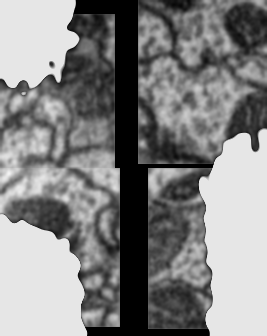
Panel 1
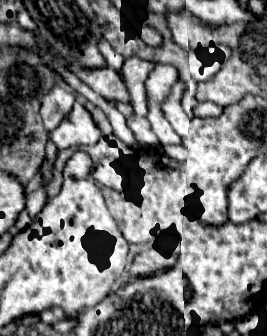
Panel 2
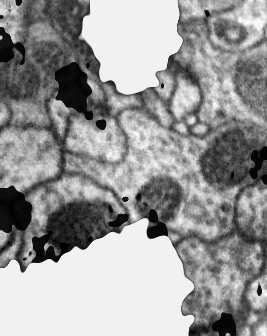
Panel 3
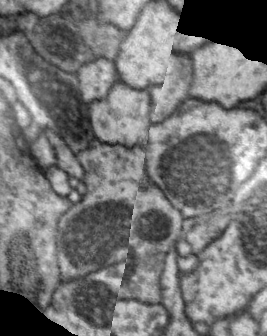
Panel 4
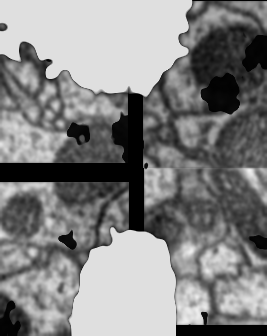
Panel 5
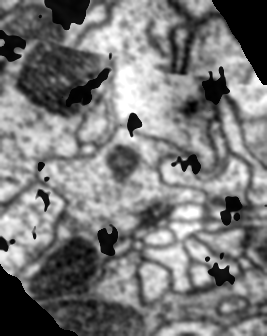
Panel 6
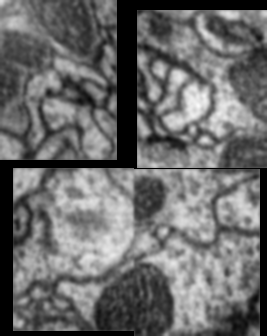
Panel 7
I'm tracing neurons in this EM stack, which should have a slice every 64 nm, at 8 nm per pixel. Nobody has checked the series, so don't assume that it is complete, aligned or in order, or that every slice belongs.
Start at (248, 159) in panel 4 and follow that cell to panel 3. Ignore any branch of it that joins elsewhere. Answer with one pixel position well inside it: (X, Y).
(72, 227)

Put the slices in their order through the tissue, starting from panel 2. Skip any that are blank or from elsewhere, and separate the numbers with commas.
2, 6, 7, 1, 3, 5, 4

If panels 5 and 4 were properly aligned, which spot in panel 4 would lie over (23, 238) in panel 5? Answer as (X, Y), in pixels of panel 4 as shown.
(173, 235)

